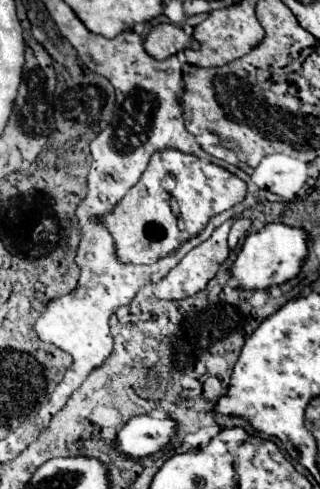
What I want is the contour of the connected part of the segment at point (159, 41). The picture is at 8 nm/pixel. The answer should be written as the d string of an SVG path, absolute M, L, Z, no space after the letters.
M160 25L152 29L144 41L144 49L154 59L168 59L170 55L176 55L182 49L196 49L198 43L190 35L186 35L176 25Z

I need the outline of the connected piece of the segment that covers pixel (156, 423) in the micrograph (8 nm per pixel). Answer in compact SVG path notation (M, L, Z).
M152 415L132 417L116 437L116 451L120 455L140 459L160 451L174 437L176 423L172 419L156 419Z

